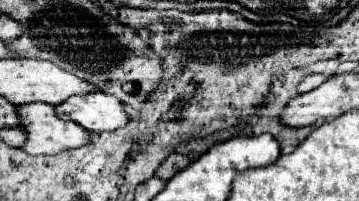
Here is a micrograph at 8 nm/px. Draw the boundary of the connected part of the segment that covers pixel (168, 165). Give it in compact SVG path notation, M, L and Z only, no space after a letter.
M171 153L171 155L163 161L163 165L157 169L157 175L163 177L165 181L169 181L177 171L185 169L189 163L191 163L191 159L187 159L185 155L181 155L181 153Z

